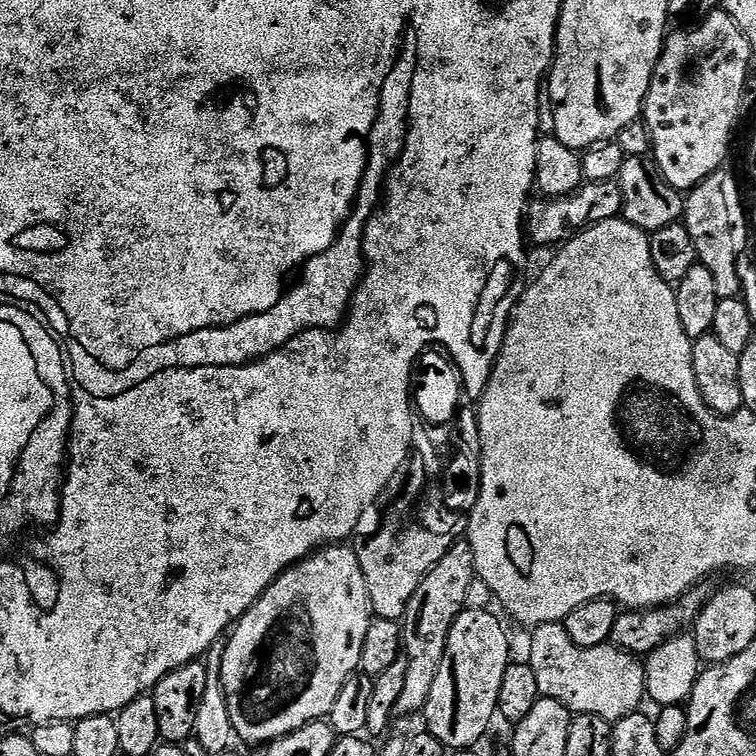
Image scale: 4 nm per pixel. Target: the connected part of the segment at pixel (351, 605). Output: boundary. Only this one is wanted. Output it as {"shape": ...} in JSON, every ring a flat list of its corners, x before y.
{"shape":[[325,546,293,564,231,629,218,674,241,741,267,746,311,720,325,719,335,709,344,683,357,675,374,613,359,555,344,547]]}

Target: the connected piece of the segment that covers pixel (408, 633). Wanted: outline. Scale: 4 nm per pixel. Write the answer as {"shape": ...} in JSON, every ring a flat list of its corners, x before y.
{"shape":[[458,540,424,576,418,590,412,595,402,626,402,640,408,670,400,695,401,709,423,711,445,658,449,632,457,618,465,611,472,584,476,582,477,576,476,558,471,541]]}

